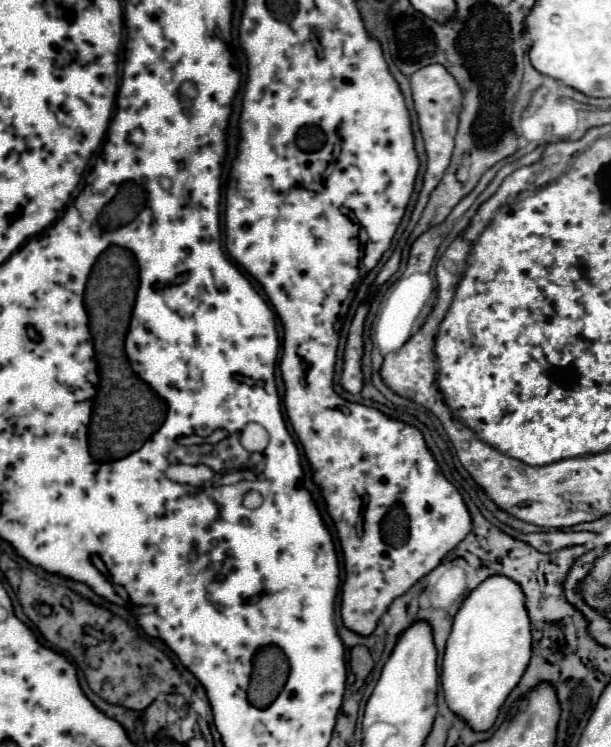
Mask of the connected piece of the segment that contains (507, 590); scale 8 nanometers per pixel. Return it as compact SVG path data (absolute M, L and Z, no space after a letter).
M496 575L488 577L466 597L454 619L452 633L446 643L446 655L442 661L442 689L450 711L458 719L466 721L472 731L488 731L496 723L504 701L520 683L530 663L530 645L530 619L528 613L524 613L524 593L520 593L520 585L508 581L508 577Z

